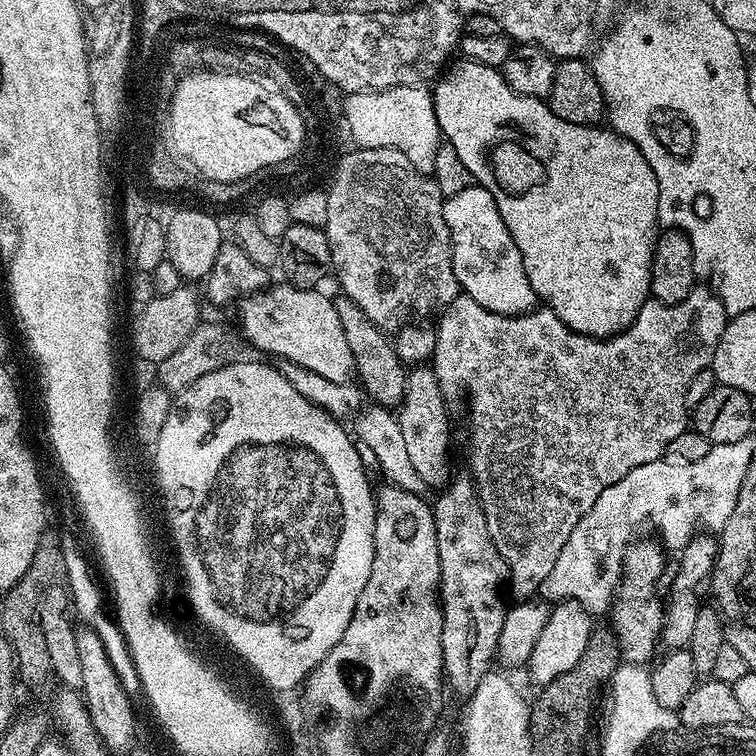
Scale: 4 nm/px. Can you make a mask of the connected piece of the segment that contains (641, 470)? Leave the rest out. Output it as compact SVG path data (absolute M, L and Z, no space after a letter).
M745 438L733 444L711 445L706 458L698 458L698 462L689 464L677 462L672 458L646 462L630 470L630 474L618 478L614 486L606 486L606 490L598 494L594 506L586 510L578 526L570 530L566 538L566 546L562 546L562 554L558 554L558 562L554 562L554 570L546 574L539 595L548 602L576 600L578 606L586 609L593 618L600 618L603 612L605 615L611 609L620 583L624 550L633 543L634 537L640 534L635 532L642 531L647 524L653 524L660 531L659 539L665 549L682 550L692 540L694 533L699 529L696 527L700 523L704 523L708 527L705 529L708 530L719 530L726 526L730 514L734 514L734 502L738 502L738 490L742 486L742 478L746 476L746 466L750 464L750 458L754 455L754 448L750 441L751 439Z

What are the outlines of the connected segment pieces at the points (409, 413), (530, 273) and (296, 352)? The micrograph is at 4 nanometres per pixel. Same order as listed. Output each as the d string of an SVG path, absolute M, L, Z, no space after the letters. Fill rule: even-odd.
M416 366L407 373L404 382L404 402L398 409L398 421L407 457L421 482L428 488L439 490L452 479L452 428L448 425L448 408L444 405L442 382L431 367Z
M461 59L459 63L456 65L453 63L435 81L436 88L431 89L434 114L438 118L440 134L446 141L447 147L449 144L456 151L461 166L476 179L473 181L479 187L490 190L490 194L494 194L494 202L498 202L498 214L502 214L502 222L506 222L506 230L510 230L510 234L514 238L514 246L518 246L518 254L522 254L522 266L526 266L526 278L530 278L530 286L536 291L537 301L543 302L547 308L554 310L554 314L566 327L583 336L607 338L625 332L634 322L634 318L645 300L649 299L652 287L652 251L656 249L658 235L656 218L658 214L658 180L654 178L654 170L650 170L650 162L646 162L642 150L638 150L638 146L634 146L634 142L613 132L611 127L566 122L562 118L558 118L558 114L549 110L543 99L518 95L505 82L503 71L490 66L482 66L473 60Z
M280 282L277 288L269 286L263 292L256 293L244 306L244 336L258 351L269 352L272 356L281 356L281 361L312 370L332 382L349 383L353 379L356 367L350 342L346 342L346 334L342 334L342 322L338 322L335 303L331 299L327 300L320 290L297 288L294 284Z

